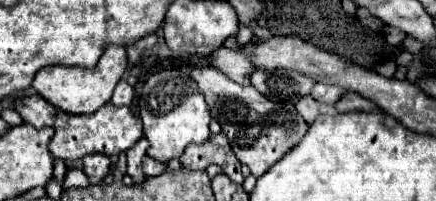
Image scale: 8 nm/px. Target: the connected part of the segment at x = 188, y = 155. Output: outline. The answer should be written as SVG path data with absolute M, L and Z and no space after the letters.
M223 133L211 135L205 143L201 145L189 145L183 155L179 157L181 167L187 171L195 169L207 169L209 165L219 165L223 173L237 185L243 183L241 175L241 163L239 159L231 153L231 145Z

